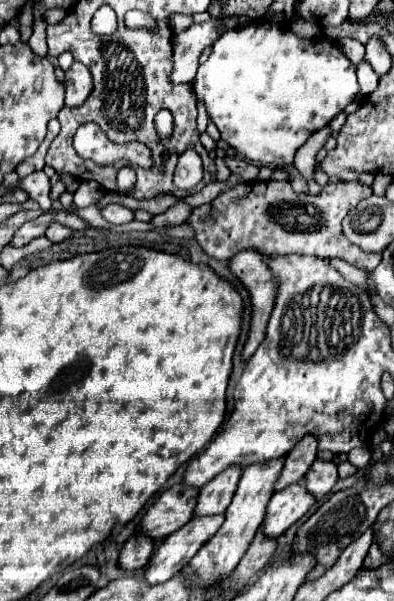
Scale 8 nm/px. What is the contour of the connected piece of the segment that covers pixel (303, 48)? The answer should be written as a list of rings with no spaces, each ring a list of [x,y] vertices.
[[[257,20],[243,30],[227,30],[215,44],[205,64],[199,66],[193,92],[205,102],[207,114],[217,124],[221,138],[243,157],[261,166],[281,168],[293,162],[293,154],[311,132],[325,128],[359,92],[355,66],[333,40],[301,40],[279,24]]]

